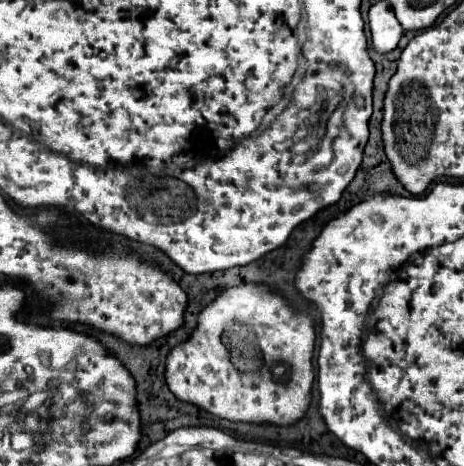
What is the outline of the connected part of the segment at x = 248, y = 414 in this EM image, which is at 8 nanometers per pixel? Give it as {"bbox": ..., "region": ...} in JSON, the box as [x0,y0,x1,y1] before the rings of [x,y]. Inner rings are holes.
{"bbox":[166,285,316,425],"region":[[[238,285],[222,291],[206,309],[202,309],[202,313],[198,315],[198,327],[190,335],[190,339],[170,351],[166,359],[166,381],[170,391],[180,401],[194,403],[212,415],[230,421],[290,425],[302,419],[310,405],[310,387],[314,381],[312,373],[314,339],[316,333],[310,315],[294,313],[280,295],[272,293],[264,285]],[[284,351],[290,351],[290,369],[292,369],[290,383],[286,385],[282,385],[272,377],[272,365],[280,359],[286,359]]]}

